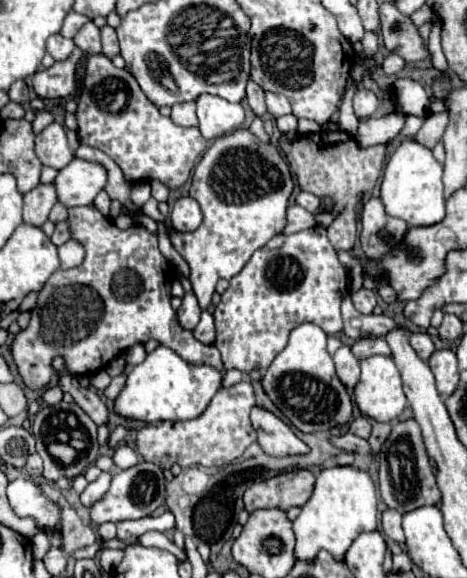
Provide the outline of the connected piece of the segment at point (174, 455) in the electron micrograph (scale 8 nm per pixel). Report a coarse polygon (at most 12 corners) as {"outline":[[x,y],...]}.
{"outline":[[249,381],[137,431],[149,463],[223,467],[257,439]]}

